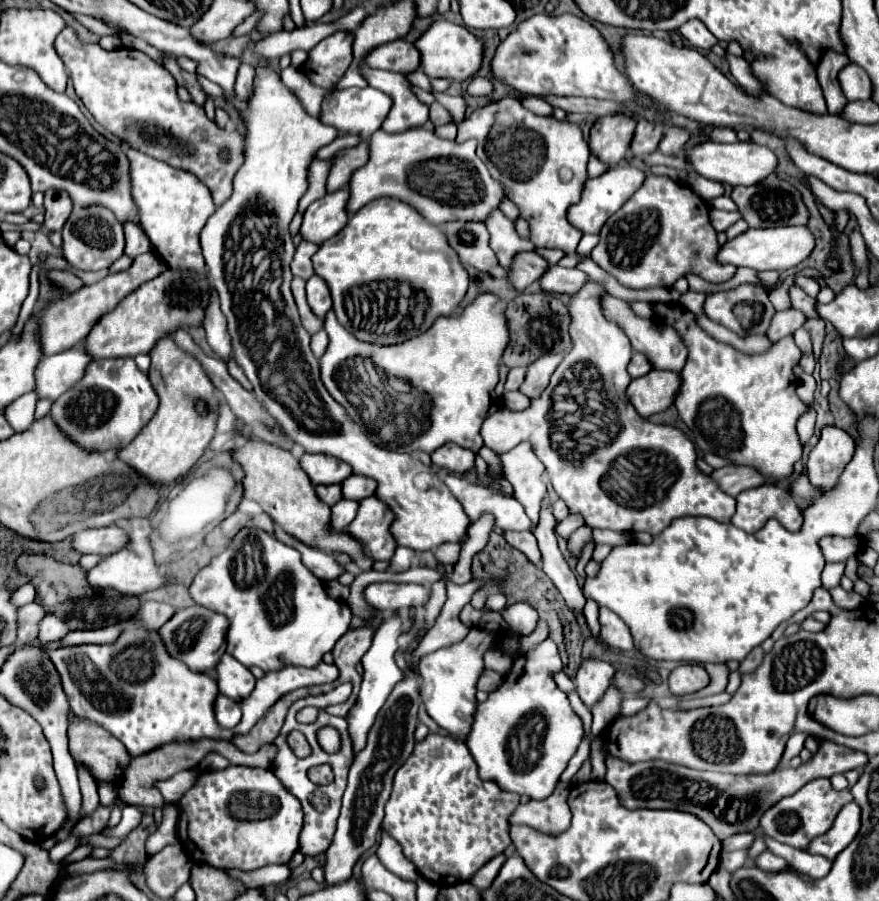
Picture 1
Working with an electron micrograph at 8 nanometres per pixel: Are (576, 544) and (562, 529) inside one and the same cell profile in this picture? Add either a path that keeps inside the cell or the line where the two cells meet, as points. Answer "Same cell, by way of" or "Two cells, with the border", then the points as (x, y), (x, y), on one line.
Two cells, with the border (569, 540), (569, 537), (577, 529), (579, 529), (579, 527), (582, 527), (584, 524)

